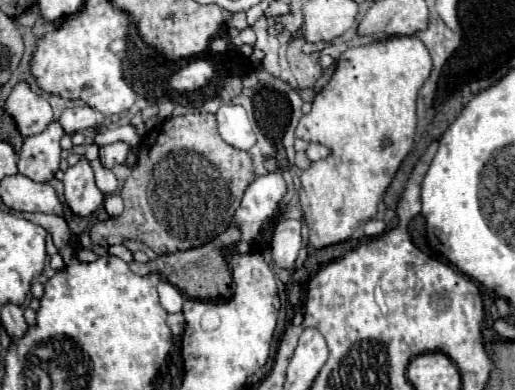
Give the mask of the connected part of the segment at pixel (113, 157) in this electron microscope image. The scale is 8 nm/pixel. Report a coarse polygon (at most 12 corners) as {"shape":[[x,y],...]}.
{"shape":[[125,141],[103,145],[99,161],[113,167],[125,161],[131,145]]}

